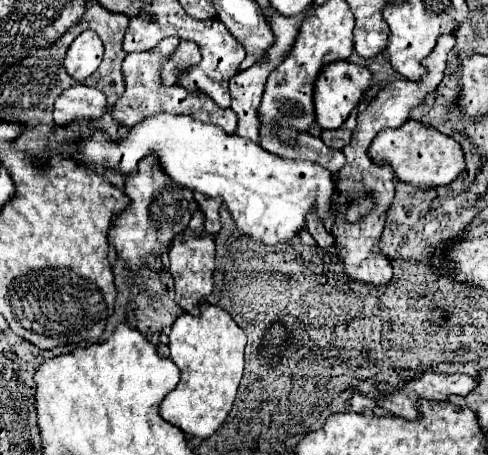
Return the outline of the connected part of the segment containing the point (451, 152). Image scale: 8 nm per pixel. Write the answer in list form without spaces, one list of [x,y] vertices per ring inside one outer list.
[[[408,120],[404,126],[400,126],[396,130],[384,128],[374,138],[368,154],[378,164],[388,162],[400,180],[410,182],[420,188],[446,186],[452,180],[456,180],[460,176],[460,172],[464,172],[464,168],[466,168],[464,150],[452,136],[446,136],[446,134],[438,132],[436,128],[416,122],[416,120]]]

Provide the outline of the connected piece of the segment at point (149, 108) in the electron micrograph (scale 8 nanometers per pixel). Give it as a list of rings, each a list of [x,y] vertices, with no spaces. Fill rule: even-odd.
[[[166,38],[152,52],[126,54],[124,64],[122,64],[122,76],[124,76],[126,88],[124,88],[124,94],[116,100],[116,104],[110,108],[110,114],[114,116],[114,120],[118,120],[126,128],[132,128],[132,124],[136,124],[136,122],[140,122],[152,114],[172,112],[172,114],[190,114],[190,116],[196,116],[198,120],[222,126],[226,132],[236,132],[238,116],[234,110],[220,108],[212,100],[208,100],[206,96],[188,96],[188,92],[184,92],[184,88],[180,88],[180,86],[164,88],[160,84],[156,64],[162,62],[166,56],[170,56],[174,52],[174,48],[178,46],[178,42],[180,42],[180,38]]]

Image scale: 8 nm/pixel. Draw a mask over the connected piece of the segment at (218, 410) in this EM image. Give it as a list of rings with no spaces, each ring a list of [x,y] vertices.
[[[202,304],[200,306],[200,316],[192,316],[192,314],[182,314],[172,330],[170,330],[170,360],[180,368],[182,378],[178,382],[178,386],[162,400],[160,404],[160,416],[166,422],[172,422],[174,426],[182,428],[184,434],[190,436],[198,436],[198,438],[208,438],[212,436],[228,418],[234,398],[236,398],[236,390],[238,384],[242,380],[242,372],[244,372],[244,346],[246,346],[246,334],[238,328],[238,324],[234,324],[232,316],[212,304]]]

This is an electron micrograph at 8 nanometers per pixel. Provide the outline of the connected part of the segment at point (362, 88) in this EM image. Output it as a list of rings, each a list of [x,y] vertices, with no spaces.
[[[352,62],[330,64],[324,70],[324,74],[320,74],[320,80],[316,80],[316,96],[314,96],[316,122],[328,130],[340,128],[350,116],[350,112],[358,108],[360,102],[366,98],[366,92],[370,90],[370,82],[372,82],[372,72],[366,66],[358,66]]]

